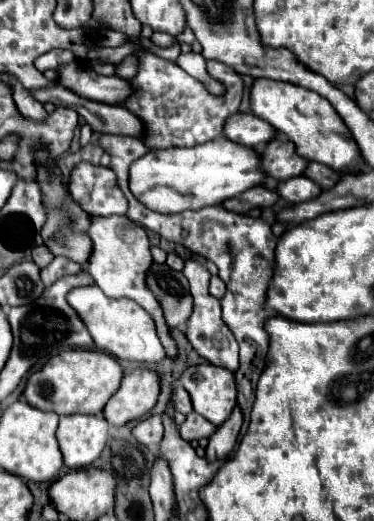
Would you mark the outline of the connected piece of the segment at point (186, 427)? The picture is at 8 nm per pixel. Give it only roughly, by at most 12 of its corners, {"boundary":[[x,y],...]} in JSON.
{"boundary":[[189,413],[179,425],[185,441],[209,437],[213,423],[197,413]]}

